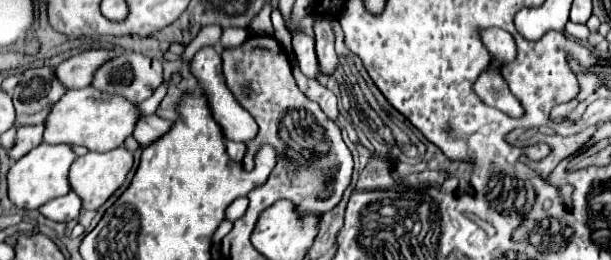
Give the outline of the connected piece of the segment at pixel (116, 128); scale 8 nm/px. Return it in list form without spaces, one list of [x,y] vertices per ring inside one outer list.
[[[95,87],[71,89],[67,91],[51,109],[45,121],[45,143],[67,143],[67,145],[83,145],[89,151],[107,153],[123,145],[127,137],[131,137],[135,123],[141,119],[141,111],[135,103],[125,97],[117,97],[111,93],[97,91]]]

